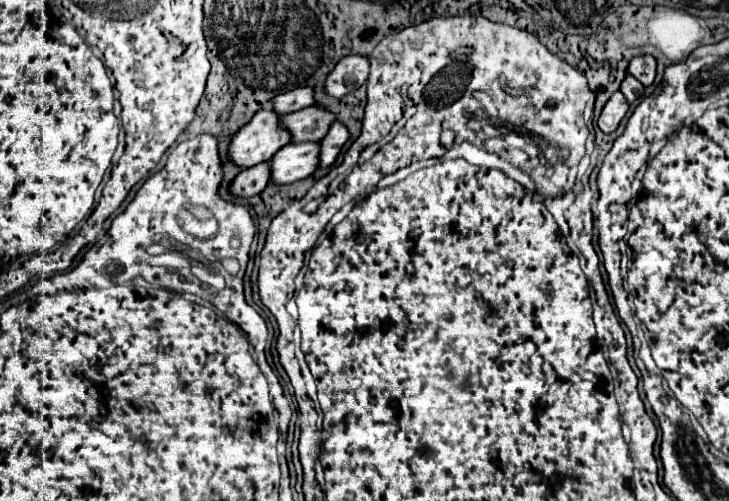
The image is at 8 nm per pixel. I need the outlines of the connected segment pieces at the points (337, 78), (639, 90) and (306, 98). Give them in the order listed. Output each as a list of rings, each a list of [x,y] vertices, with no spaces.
[[[365,56],[343,58],[325,80],[325,94],[333,98],[343,98],[345,94],[357,90],[369,74],[369,60]]]
[[[625,76],[625,80],[621,82],[621,92],[627,98],[627,102],[635,102],[641,94],[643,94],[643,84],[637,82],[633,76]]]
[[[295,88],[295,90],[279,94],[279,96],[275,96],[275,100],[271,100],[271,106],[281,116],[297,112],[301,108],[307,108],[311,104],[313,104],[313,90],[311,88]]]

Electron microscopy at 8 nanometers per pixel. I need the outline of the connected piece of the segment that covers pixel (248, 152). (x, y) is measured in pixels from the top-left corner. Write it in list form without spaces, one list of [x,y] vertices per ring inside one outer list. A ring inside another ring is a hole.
[[[271,106],[261,108],[229,142],[229,158],[237,168],[251,168],[255,164],[267,162],[279,148],[291,142],[287,130],[279,124],[279,114]]]

